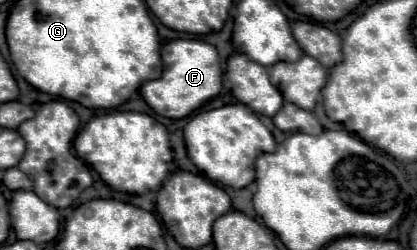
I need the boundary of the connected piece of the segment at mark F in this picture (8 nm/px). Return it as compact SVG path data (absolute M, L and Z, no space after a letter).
M174 39L162 45L162 77L142 83L140 93L144 101L162 117L182 119L194 113L198 107L214 99L222 89L220 57L214 45L200 39Z

